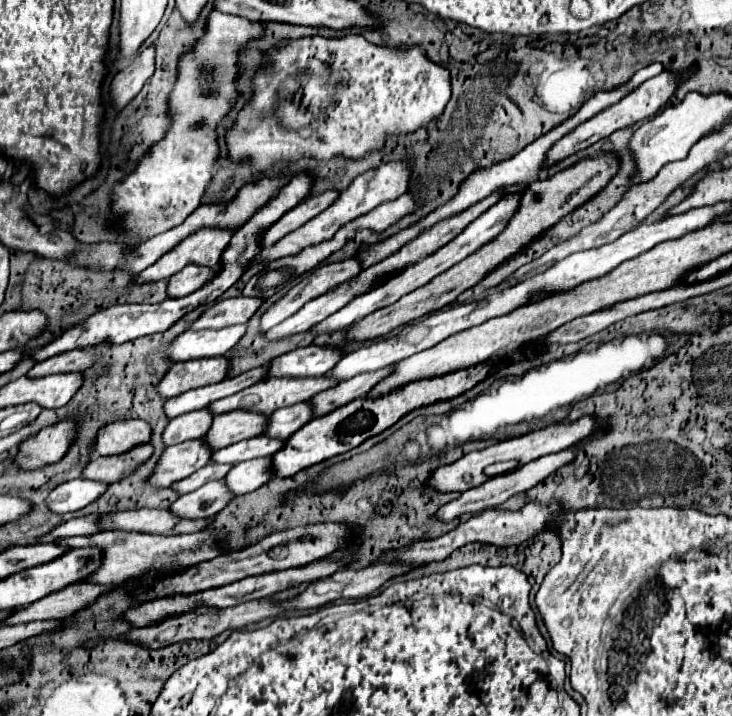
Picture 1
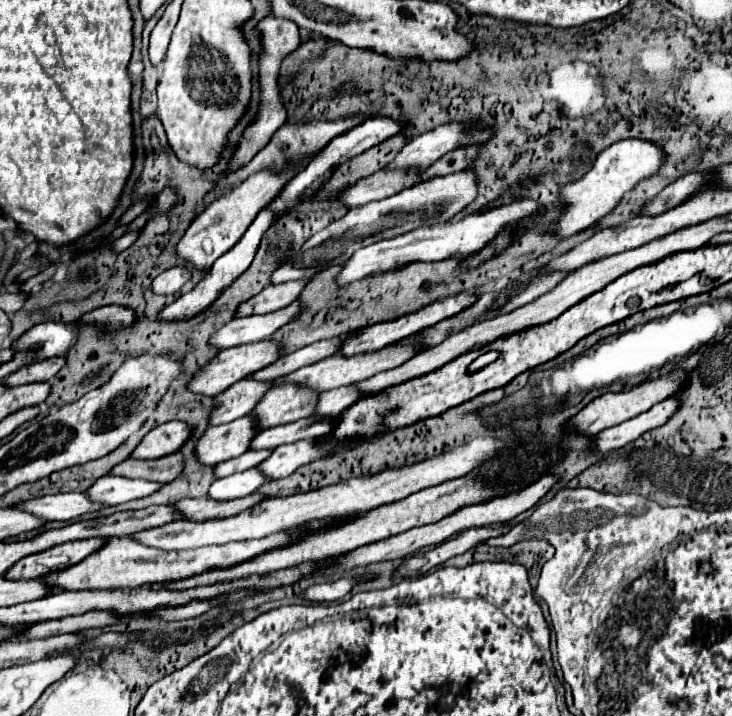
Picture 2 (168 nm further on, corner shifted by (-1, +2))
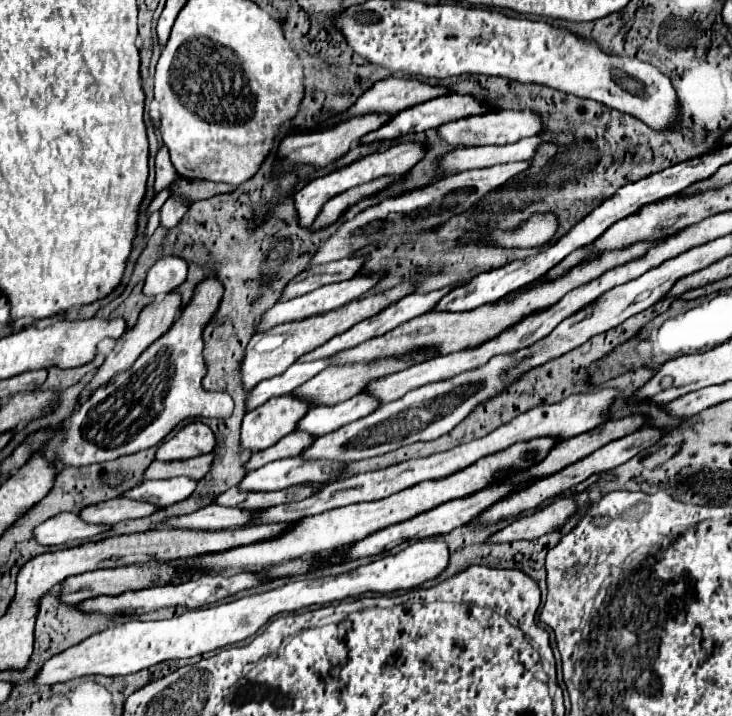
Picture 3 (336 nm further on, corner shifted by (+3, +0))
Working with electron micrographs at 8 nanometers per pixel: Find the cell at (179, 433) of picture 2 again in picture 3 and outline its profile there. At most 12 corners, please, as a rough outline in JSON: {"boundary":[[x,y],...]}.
{"boundary":[[201,421],[163,441],[157,459],[211,453],[215,433]]}

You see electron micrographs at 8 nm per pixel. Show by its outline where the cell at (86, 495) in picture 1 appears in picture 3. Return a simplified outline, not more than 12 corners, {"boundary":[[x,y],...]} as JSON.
{"boundary":[[143,481],[125,497],[167,505],[187,499],[197,481]]}

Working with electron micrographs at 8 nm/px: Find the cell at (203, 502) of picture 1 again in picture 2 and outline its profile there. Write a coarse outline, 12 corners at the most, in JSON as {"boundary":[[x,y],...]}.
{"boundary":[[257,469],[217,479],[209,487],[213,501],[251,495],[265,477]]}

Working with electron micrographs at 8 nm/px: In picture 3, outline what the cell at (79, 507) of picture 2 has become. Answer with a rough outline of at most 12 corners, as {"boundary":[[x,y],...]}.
{"boundary":[[119,497],[85,507],[87,523],[149,517],[161,505]]}

